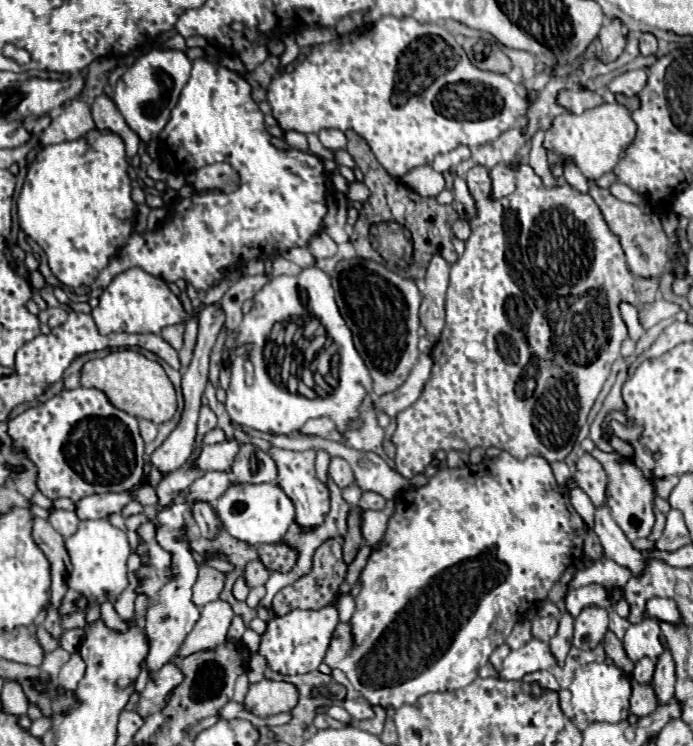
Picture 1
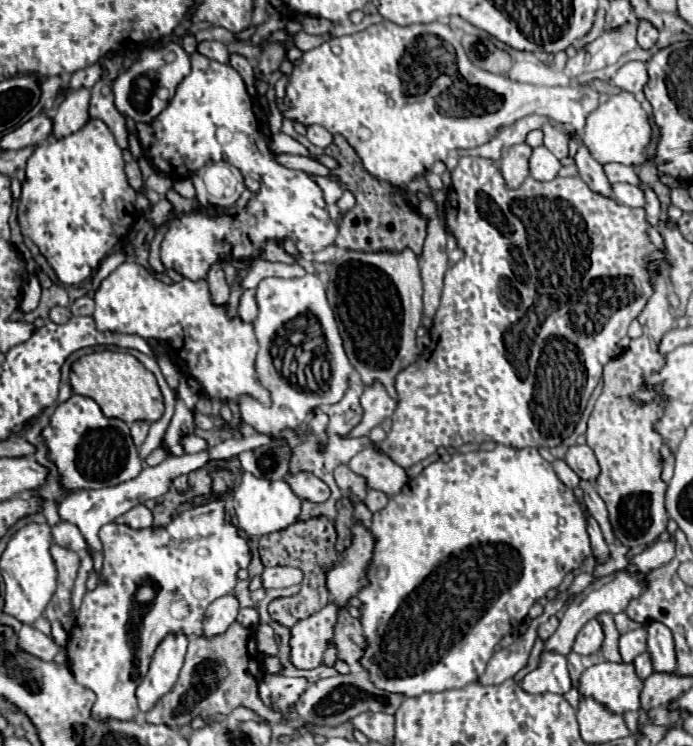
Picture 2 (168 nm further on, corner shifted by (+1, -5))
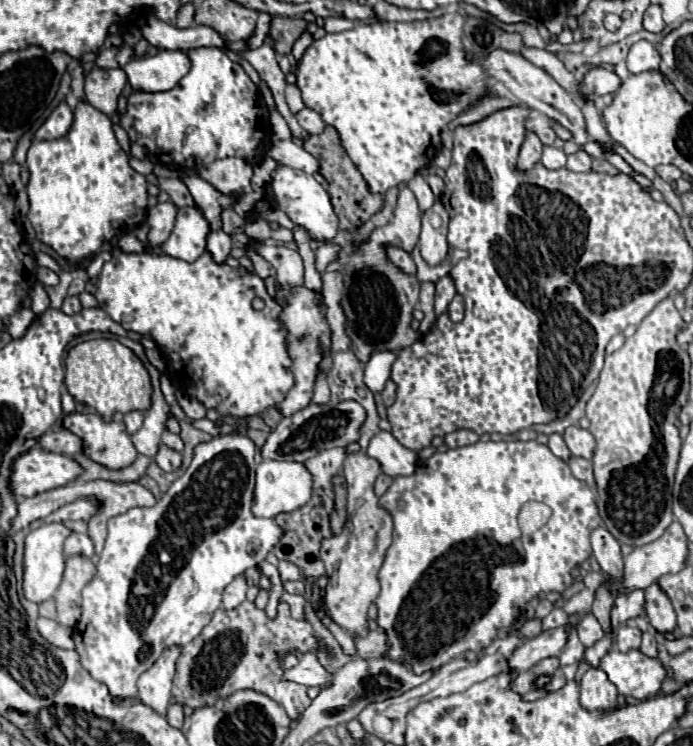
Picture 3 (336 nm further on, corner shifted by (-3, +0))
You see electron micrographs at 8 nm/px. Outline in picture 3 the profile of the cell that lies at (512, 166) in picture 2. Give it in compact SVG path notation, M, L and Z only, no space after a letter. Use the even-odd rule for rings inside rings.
M527 133L525 135L525 141L521 145L521 151L519 151L519 159L517 159L517 169L521 171L529 171L535 167L535 163L539 163L541 159L541 141L537 139L535 133Z

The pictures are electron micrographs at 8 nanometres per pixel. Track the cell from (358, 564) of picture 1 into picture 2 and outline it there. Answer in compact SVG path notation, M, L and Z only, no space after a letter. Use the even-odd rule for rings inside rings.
M327 604L291 628L291 662L297 668L317 668L323 662L331 630L337 622L337 606Z

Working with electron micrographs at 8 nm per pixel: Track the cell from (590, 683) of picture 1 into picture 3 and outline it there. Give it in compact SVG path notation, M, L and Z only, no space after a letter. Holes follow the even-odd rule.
M609 651L599 663L599 669L607 673L619 695L639 701L659 693L661 683L667 677L659 659L649 659L641 651Z

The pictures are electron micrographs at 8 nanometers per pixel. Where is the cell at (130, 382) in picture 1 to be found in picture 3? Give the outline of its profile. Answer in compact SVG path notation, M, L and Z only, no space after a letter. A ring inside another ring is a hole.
M95 339L75 345L65 359L65 385L75 401L85 403L91 411L111 419L115 413L151 409L151 377L141 359L117 339Z

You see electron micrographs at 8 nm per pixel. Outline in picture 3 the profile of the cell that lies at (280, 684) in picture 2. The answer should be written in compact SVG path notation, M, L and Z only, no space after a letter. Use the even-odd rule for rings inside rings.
M305 653L299 659L299 665L283 673L285 681L295 681L305 687L321 687L331 679L331 673L325 671L313 653Z

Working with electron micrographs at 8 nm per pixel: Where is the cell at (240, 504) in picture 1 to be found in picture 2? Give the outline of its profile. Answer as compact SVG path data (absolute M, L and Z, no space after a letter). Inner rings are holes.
M245 472L233 494L233 508L235 508L237 526L243 532L247 532L249 536L263 536L275 530L283 530L291 522L295 522L301 512L301 498L295 496L295 492L285 480L269 482L265 478L255 478L253 474Z

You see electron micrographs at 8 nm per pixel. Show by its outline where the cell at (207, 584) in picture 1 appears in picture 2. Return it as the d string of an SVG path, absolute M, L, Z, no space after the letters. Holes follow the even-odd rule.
M223 466L211 472L211 492L215 500L207 504L183 502L177 508L177 516L167 526L151 526L135 530L127 524L105 524L99 530L103 542L103 568L95 590L87 590L79 608L75 626L69 632L67 664L75 680L97 694L93 714L99 720L119 718L133 720L139 714L135 688L145 678L155 648L167 634L183 634L187 638L203 634L203 618L207 606L235 588L237 572L251 562L251 546L243 532L225 518L225 500L239 484L239 476Z

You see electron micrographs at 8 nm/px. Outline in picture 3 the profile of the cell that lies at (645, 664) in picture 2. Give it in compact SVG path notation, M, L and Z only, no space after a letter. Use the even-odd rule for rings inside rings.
M643 633L643 643L641 643L639 651L647 657L657 657L657 643L655 643L653 633Z

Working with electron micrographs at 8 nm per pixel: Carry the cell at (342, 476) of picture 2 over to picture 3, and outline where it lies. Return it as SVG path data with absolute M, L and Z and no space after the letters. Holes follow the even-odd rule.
M349 453L343 463L343 475L347 479L347 525L339 535L321 543L321 559L327 569L327 595L325 603L331 619L355 635L367 635L367 609L379 595L377 573L391 545L391 515L379 507L379 499L373 493L373 483L381 467L365 453Z

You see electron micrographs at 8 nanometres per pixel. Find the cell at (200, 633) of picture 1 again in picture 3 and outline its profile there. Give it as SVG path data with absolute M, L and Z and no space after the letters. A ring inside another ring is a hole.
M239 575L223 591L223 609L239 607L245 601L245 593L247 593L247 583L245 583L245 577Z

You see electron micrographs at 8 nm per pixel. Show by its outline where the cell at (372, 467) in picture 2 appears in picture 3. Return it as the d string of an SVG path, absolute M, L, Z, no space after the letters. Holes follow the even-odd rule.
M379 431L369 447L367 455L377 459L383 473L389 477L399 477L399 475L411 475L417 469L417 453L405 449L391 433Z

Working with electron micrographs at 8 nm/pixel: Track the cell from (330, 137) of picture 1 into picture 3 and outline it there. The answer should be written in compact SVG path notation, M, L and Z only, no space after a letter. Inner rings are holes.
M301 109L297 115L297 121L299 121L299 125L305 129L305 131L309 131L311 135L315 135L315 133L323 133L323 129L325 129L325 123L323 123L323 119L319 117L319 113L315 113L313 109Z

